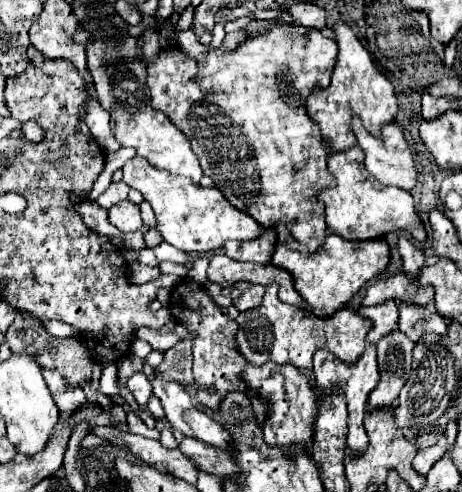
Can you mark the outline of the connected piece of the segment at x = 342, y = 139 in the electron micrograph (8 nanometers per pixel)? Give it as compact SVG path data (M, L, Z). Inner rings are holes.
M336 23L334 35L340 47L338 63L332 75L332 83L324 91L314 91L308 97L308 115L312 121L316 121L322 129L322 137L326 147L332 153L340 153L344 149L350 149L356 145L356 137L352 133L352 117L360 117L362 125L376 137L380 137L380 129L386 123L392 123L398 113L398 101L394 95L392 83L380 73L380 69L374 65L370 53L362 47L362 43L356 39L352 29L346 23Z

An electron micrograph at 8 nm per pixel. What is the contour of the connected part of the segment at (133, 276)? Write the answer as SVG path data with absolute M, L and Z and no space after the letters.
M139 262L131 265L129 280L133 284L141 285L156 279L161 274L159 267L150 267Z

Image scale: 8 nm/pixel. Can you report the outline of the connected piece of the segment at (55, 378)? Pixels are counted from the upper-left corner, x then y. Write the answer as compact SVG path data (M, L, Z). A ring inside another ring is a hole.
M42 369L44 379L48 383L50 393L56 399L56 405L60 409L60 419L66 421L68 417L72 417L76 411L80 411L86 405L86 395L82 389L78 387L68 387L64 377L58 371L50 371L50 369Z

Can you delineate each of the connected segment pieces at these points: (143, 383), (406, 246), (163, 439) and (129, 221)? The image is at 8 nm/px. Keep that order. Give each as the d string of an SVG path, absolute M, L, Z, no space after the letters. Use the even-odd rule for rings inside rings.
M144 373L132 375L132 377L128 379L128 389L130 389L130 393L134 395L134 399L138 401L140 409L144 409L144 407L148 405L148 399L150 399L150 395L153 395L152 385L150 381L146 379Z
M400 237L398 249L400 249L402 261L404 261L404 271L408 273L408 277L418 279L420 269L426 265L426 255L422 251L418 251L406 237Z
M166 425L166 427L160 431L158 443L160 443L162 447L168 447L168 449L176 449L176 447L178 447L178 443L176 443L176 439L174 439L174 435L172 435L172 427Z
M128 199L122 201L122 203L118 203L118 205L114 205L114 207L110 207L108 209L108 217L110 217L110 223L116 225L124 233L142 229L140 209L138 209L138 205L130 203Z

